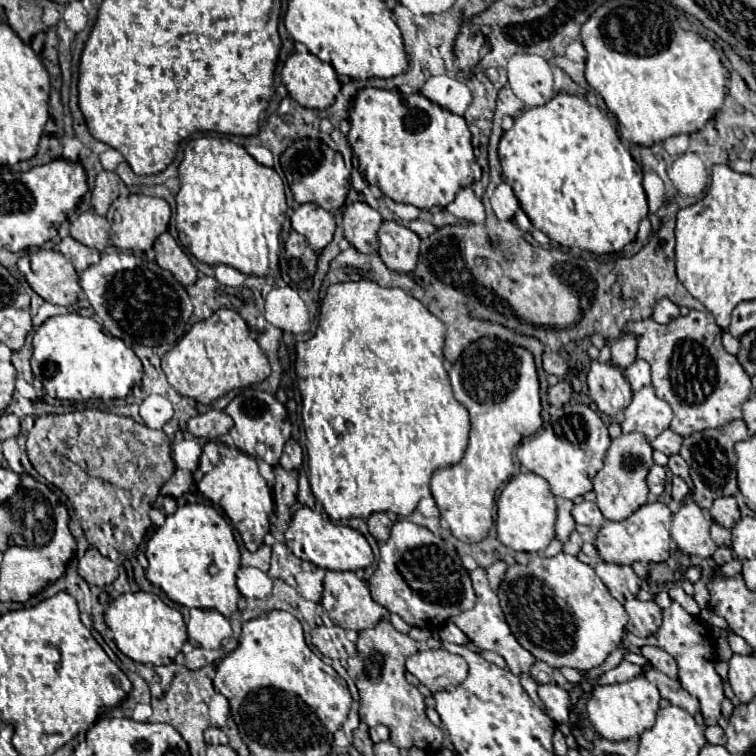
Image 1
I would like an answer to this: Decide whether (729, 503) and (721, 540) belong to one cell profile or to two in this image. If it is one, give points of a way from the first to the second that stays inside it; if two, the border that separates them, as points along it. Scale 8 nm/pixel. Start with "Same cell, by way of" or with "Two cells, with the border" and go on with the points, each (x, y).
Two cells, with the border (713, 523), (719, 524), (720, 526), (723, 526), (724, 528), (727, 528), (731, 531)

